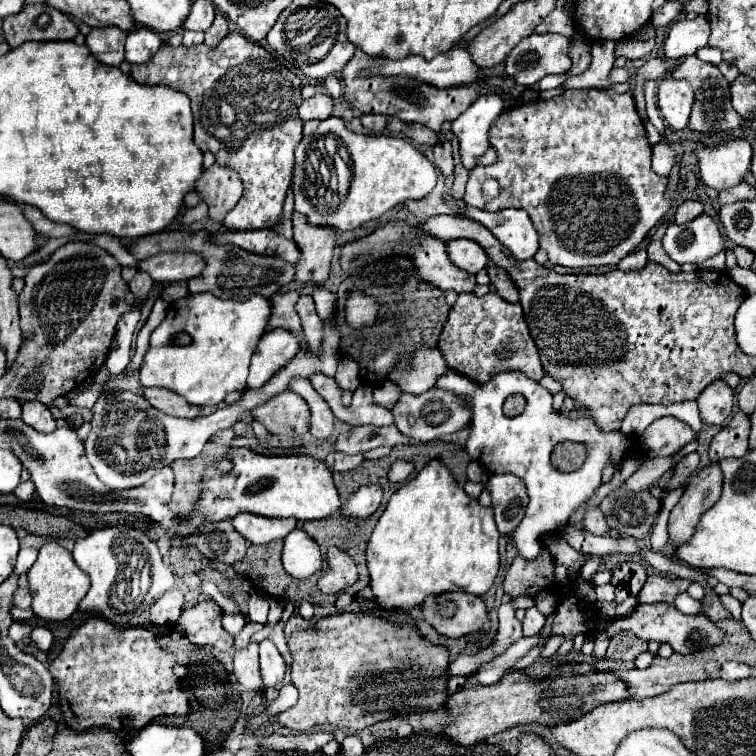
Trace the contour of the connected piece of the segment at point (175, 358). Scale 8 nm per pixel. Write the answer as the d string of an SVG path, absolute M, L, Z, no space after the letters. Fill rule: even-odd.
M189 294L187 296L187 322L183 316L177 314L175 308L167 310L165 320L153 330L151 340L149 340L149 350L143 356L141 368L139 368L139 378L145 388L167 388L183 396L187 402L197 404L197 406L211 406L211 404L221 404L225 396L233 390L245 390L247 388L247 372L249 372L249 360L251 354L265 332L265 326L271 316L271 300L263 298L259 294L251 296L249 300L235 302L235 300L221 300L213 294ZM187 332L191 336L189 346L177 346L175 336Z

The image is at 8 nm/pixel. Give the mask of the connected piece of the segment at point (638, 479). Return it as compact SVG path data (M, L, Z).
M649 458L641 466L641 470L637 470L623 486L627 486L629 490L649 490L659 480L659 476L671 470L673 466L675 458L653 458L653 460Z

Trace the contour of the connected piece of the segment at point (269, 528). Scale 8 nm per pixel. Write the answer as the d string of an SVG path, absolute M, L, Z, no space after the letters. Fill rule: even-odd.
M237 514L233 520L235 530L251 544L269 544L273 540L283 540L291 530L295 530L295 518L259 518L255 514Z

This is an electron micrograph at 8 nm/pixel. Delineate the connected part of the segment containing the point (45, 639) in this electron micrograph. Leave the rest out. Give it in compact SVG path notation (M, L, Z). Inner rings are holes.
M35 626L29 638L31 638L31 640L37 644L37 648L43 650L43 652L47 652L47 650L51 648L51 642L53 642L53 634L51 634L47 628L43 628L43 626Z

